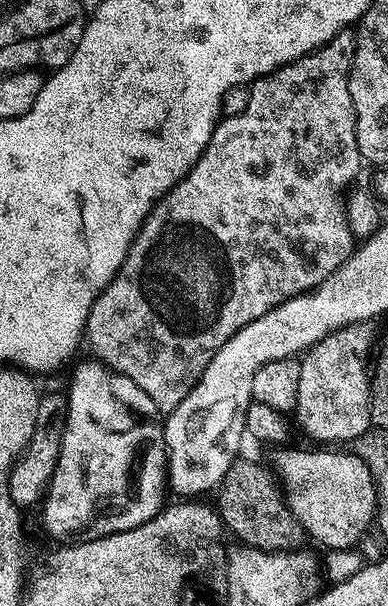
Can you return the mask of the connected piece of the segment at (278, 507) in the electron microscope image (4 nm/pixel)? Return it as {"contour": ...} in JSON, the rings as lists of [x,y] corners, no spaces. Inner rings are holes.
{"contour":[[[237,459],[226,471],[226,475],[220,480],[218,494],[220,493],[220,505],[218,512],[223,528],[233,533],[239,542],[247,545],[253,545],[256,549],[270,549],[273,551],[287,551],[301,544],[300,540],[305,540],[306,534],[304,528],[296,521],[296,516],[288,510],[287,502],[282,498],[281,492],[274,484],[273,478],[264,471],[260,465],[255,465],[252,461]]]}

